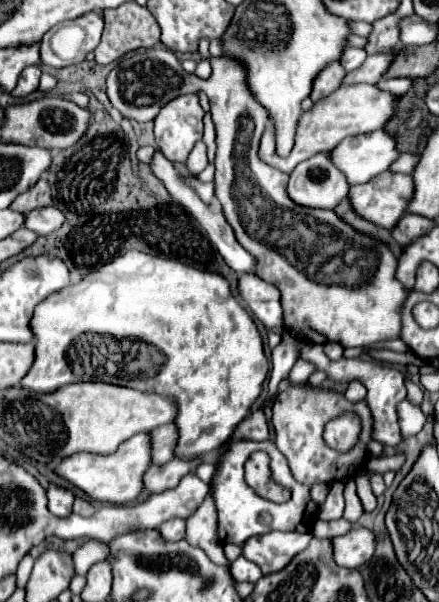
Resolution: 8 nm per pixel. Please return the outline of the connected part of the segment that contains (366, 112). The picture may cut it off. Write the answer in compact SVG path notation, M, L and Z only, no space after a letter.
M358 84L358 86L340 86L334 90L334 94L322 98L322 102L316 102L308 112L302 112L298 126L296 126L296 136L294 136L294 148L292 152L282 158L276 154L276 132L274 132L274 122L268 120L266 130L260 140L260 150L258 158L270 166L276 166L278 170L290 174L296 164L308 160L314 154L320 152L330 152L334 146L338 146L346 136L358 136L366 132L374 132L384 128L388 118L394 114L394 102L398 98L392 96L390 92L382 92L372 84Z

